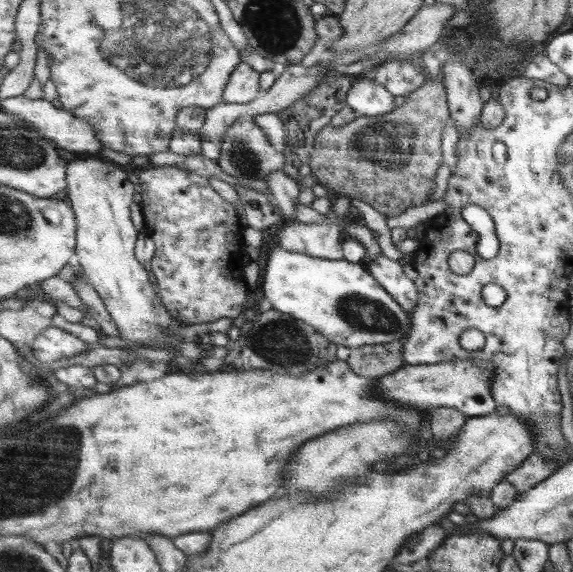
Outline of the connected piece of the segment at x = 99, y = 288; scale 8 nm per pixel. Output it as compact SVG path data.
M72 160L69 170L68 200L72 203L73 214L77 218L77 248L75 263L82 270L87 283L96 290L102 298L105 309L109 312L112 320L119 330L119 338L124 342L150 342L166 338L167 334L173 333L169 326L175 323L160 298L154 294L152 282L148 277L146 268L134 258L134 242L136 242L136 228L130 220L130 204L132 204L134 186L128 182L126 172L118 170L112 164L106 164L103 160Z

